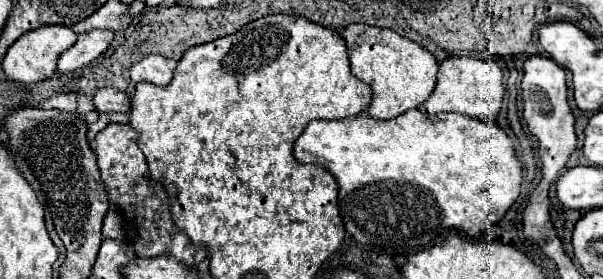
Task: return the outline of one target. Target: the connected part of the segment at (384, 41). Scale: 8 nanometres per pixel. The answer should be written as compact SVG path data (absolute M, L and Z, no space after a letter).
M348 25L342 31L342 37L348 47L350 55L350 69L352 73L372 87L374 99L368 107L368 115L374 119L394 119L408 109L420 107L422 101L430 97L436 85L438 61L436 57L392 29L380 27L366 27L366 25Z

